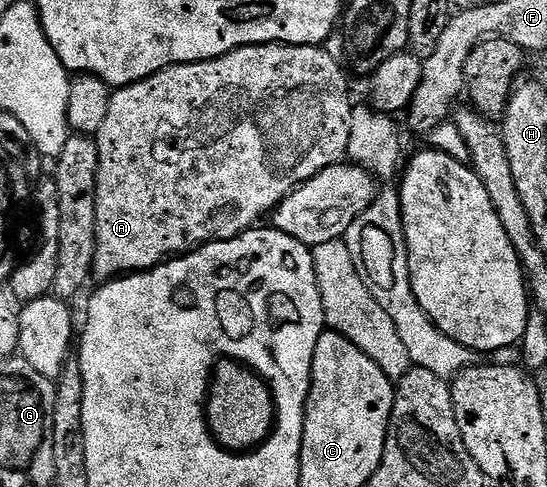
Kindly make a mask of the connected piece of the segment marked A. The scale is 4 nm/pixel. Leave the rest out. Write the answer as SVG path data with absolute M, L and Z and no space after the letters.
M245 45L239 49L233 49L231 53L225 53L222 57L214 57L210 61L194 61L191 65L170 65L167 69L161 69L156 75L152 75L143 81L137 81L131 85L124 85L115 88L110 95L110 106L108 107L108 115L104 119L104 123L98 128L96 134L96 142L99 151L99 171L96 179L95 187L95 203L96 203L96 223L95 223L95 257L93 264L93 276L98 279L110 279L121 277L127 273L143 273L146 269L154 269L157 265L161 265L163 261L169 257L180 257L183 253L188 253L192 249L197 249L199 245L207 245L209 241L223 241L224 239L232 239L236 235L253 229L259 224L258 221L262 216L273 214L274 209L281 203L284 198L303 185L308 179L312 179L320 171L324 171L328 167L337 165L347 160L346 152L352 148L350 132L352 131L352 115L354 114L354 105L350 101L350 85L346 82L347 70L344 68L343 62L333 57L330 53L325 53L325 48L317 45Z

